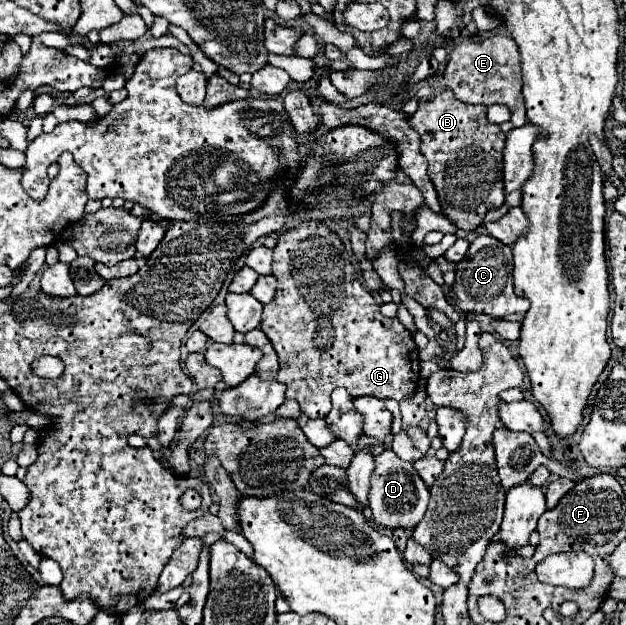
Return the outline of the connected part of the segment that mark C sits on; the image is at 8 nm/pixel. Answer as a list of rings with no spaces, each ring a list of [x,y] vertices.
[[[479,235],[475,241],[471,241],[465,257],[455,267],[455,283],[449,289],[449,297],[463,313],[487,313],[495,319],[503,319],[509,313],[525,313],[529,309],[527,299],[513,293],[511,247],[489,235]]]

